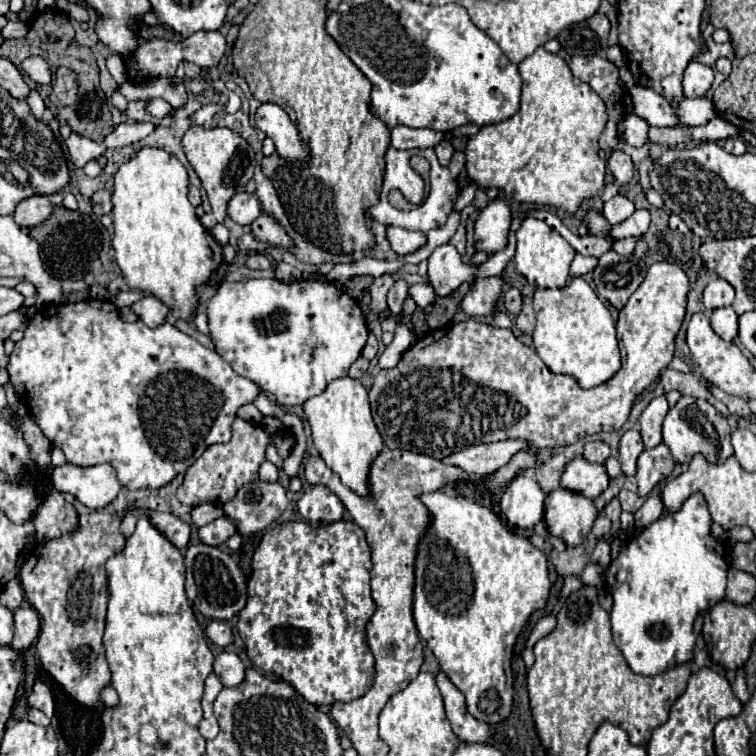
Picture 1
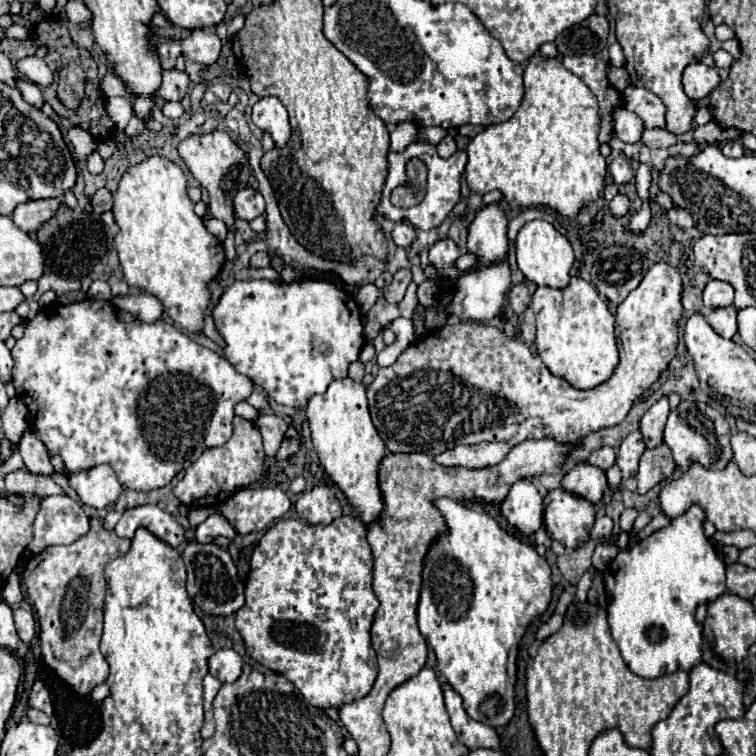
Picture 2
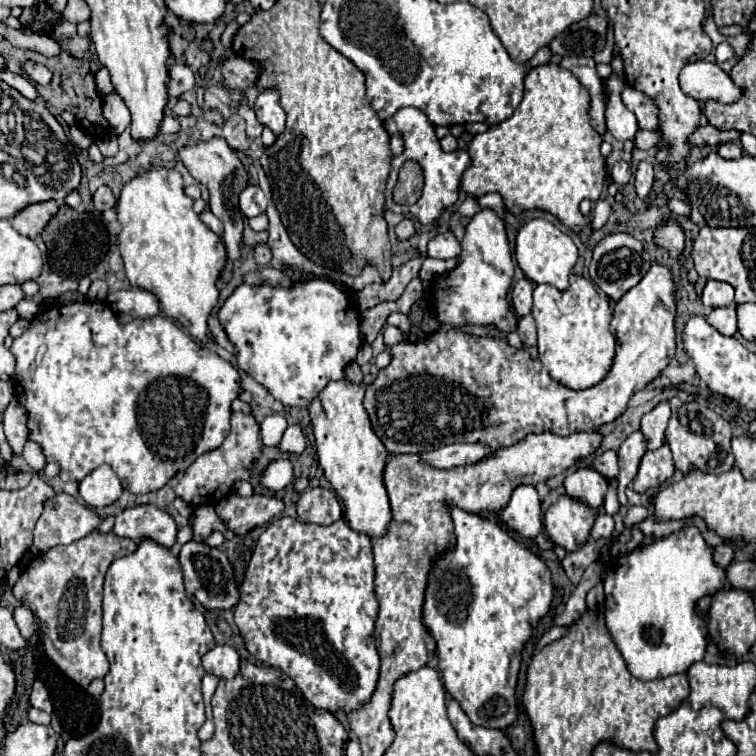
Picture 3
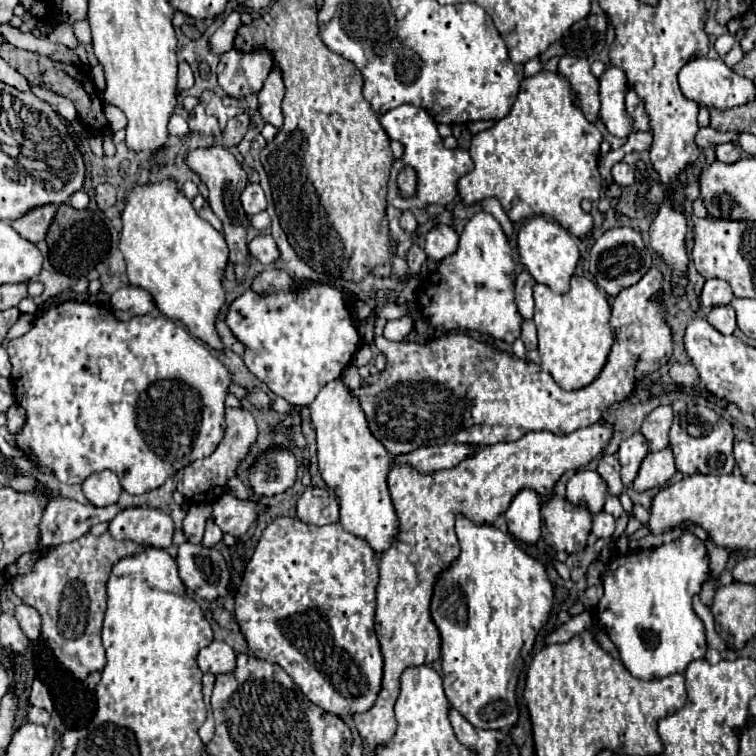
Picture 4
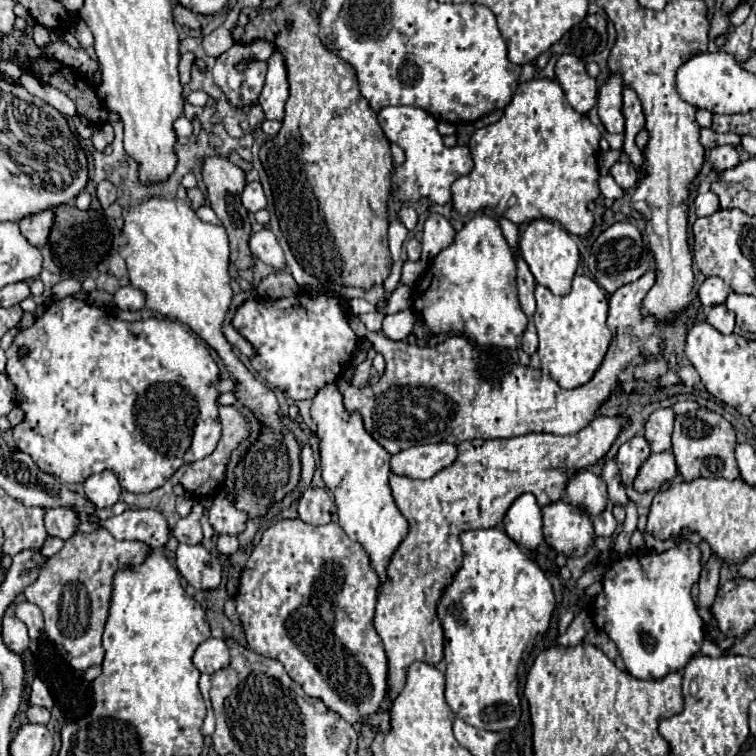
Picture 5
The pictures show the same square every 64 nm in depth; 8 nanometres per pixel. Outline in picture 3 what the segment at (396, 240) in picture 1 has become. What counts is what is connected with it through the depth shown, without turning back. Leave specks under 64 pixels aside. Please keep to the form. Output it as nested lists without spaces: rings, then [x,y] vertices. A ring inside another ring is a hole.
[[[404,218],[404,220],[396,226],[396,236],[398,236],[398,240],[410,240],[410,238],[414,236],[414,224],[412,224],[408,218]]]

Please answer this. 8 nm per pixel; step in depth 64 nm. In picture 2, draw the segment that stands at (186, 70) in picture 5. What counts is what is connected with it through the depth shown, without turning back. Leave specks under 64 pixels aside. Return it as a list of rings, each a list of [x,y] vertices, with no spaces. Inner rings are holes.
[[[166,70],[156,96],[164,98],[164,100],[170,100],[170,102],[182,102],[182,98],[188,92],[188,86],[190,86],[190,80],[188,80],[186,72]]]

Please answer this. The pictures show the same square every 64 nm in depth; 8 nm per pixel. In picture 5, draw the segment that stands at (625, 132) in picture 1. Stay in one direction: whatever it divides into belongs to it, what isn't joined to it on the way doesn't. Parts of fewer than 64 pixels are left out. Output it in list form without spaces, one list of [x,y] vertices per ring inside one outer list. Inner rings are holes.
[[[608,76],[598,92],[598,116],[610,134],[624,134],[624,116],[620,112],[620,92],[624,82],[620,76]]]

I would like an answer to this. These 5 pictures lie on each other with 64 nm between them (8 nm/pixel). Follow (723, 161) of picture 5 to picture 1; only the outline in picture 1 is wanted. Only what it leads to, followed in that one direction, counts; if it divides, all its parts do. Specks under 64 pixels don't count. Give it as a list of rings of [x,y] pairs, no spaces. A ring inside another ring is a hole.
[[[728,138],[726,142],[724,142],[724,150],[726,152],[730,152],[730,154],[736,154],[736,156],[740,156],[740,154],[744,154],[746,152],[746,142],[742,140],[742,138]]]

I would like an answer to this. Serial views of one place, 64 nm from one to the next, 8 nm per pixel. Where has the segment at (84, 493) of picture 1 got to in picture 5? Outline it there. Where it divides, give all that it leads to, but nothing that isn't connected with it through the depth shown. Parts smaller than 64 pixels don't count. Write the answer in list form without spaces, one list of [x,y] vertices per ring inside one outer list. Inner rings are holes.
[[[104,470],[100,474],[92,474],[84,482],[84,492],[96,508],[110,508],[118,502],[122,488],[118,484],[118,478],[110,470]]]

